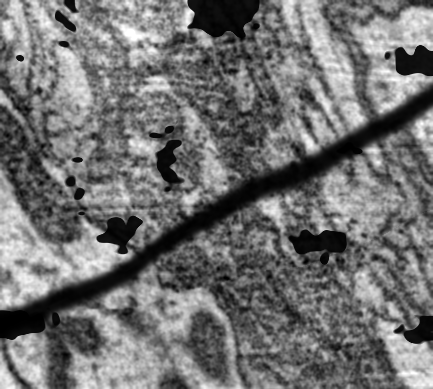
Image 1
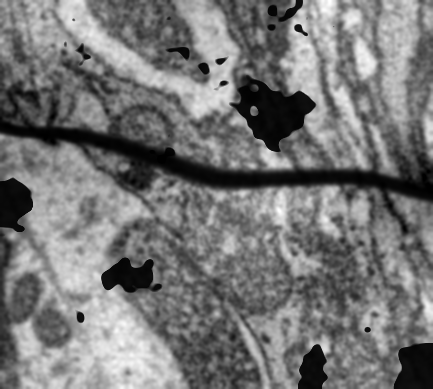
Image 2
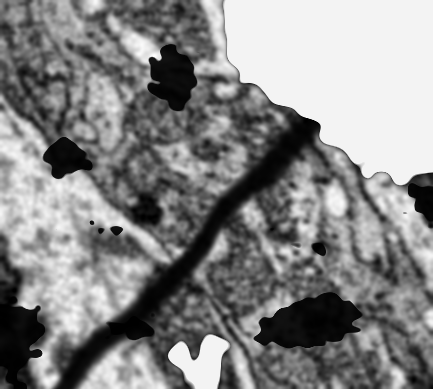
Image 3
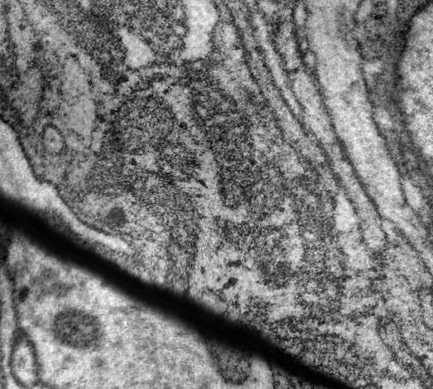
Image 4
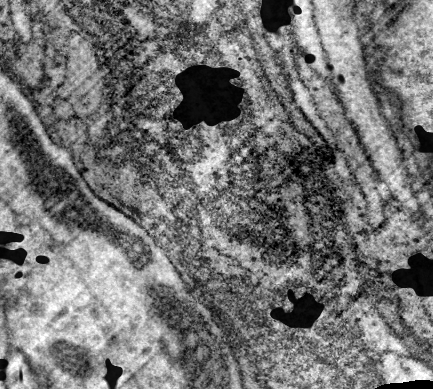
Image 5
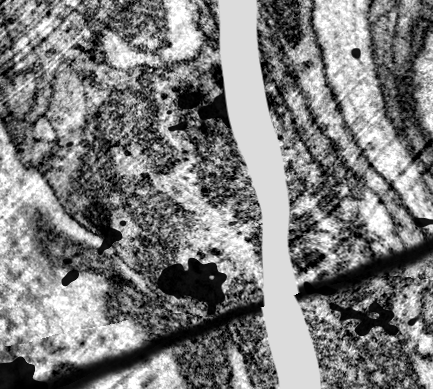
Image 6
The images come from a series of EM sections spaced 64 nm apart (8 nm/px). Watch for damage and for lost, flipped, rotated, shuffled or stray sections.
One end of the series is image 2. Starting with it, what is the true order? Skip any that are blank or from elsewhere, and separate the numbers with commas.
2, 3, 6, 4, 5, 1

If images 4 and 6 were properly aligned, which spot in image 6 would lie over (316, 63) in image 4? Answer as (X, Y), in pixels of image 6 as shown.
(327, 59)

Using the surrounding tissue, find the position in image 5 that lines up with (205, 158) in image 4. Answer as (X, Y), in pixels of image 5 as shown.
(214, 137)

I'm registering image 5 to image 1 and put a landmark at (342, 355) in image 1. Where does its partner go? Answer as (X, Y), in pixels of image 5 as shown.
(336, 374)

